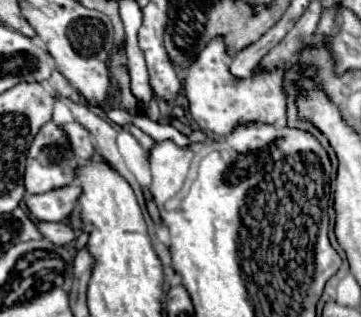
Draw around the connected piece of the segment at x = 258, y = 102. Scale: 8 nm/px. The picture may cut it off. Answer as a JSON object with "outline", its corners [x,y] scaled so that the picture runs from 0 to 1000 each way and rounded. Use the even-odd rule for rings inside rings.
{"outline":[[[590,120],[573,151],[540,180],[540,196],[512,221],[518,227],[518,315],[535,379],[562,416],[596,416],[623,429],[645,410],[657,385],[712,379],[740,391],[792,391],[795,303],[784,290],[784,240],[795,208],[773,221],[701,221],[684,246],[651,246],[629,208],[640,208],[640,170],[618,120]]]}

